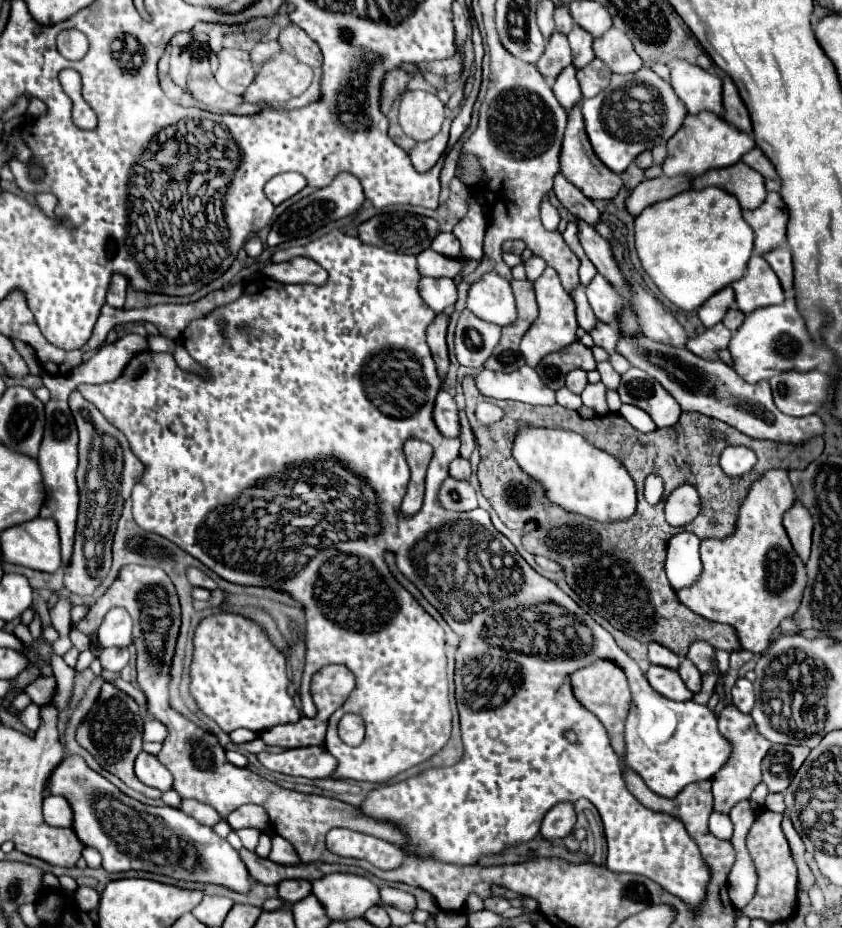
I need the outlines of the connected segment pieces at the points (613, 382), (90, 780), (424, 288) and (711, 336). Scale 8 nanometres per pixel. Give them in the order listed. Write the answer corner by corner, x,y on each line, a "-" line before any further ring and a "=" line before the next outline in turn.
599,362
599,364
597,364
597,372
601,374
601,382
603,382
607,388
615,390
615,388
619,386
621,376
613,370
613,366
611,366
609,362
=
69,754
51,772
47,786
51,794
67,798
73,810
73,830
85,846
95,846
103,856
107,872
147,870
175,880
221,884
237,892
249,892
251,878
237,850
211,828
171,806
145,806
91,770
77,754
=
421,278
419,294
433,312
443,312
447,306
455,304
457,286
451,278
=
715,324
713,328
709,328
705,334
695,336
695,338
687,338
687,350
691,350
693,354
701,356
701,358
717,358
717,350
727,348
731,340
731,330
727,330
723,324

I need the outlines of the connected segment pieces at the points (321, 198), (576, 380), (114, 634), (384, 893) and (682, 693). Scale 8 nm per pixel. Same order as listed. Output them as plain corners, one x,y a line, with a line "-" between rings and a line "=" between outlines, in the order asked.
339,172
339,176
333,178
333,182
321,190
315,190
313,194
301,198
299,202
295,202
293,206
289,206
271,226
271,232
267,236
267,244
269,246
279,246
283,242
289,242
289,240
295,240
295,238
303,238
303,236
309,236
313,234
317,228
333,222
333,220
339,220
339,218
345,218
353,212
357,212
361,208
365,200
365,194
363,194
363,188
361,188
361,182
359,178
355,178
353,174
349,172
=
571,370
571,372
567,374
567,388
569,388
571,392
581,394
585,386
587,386
587,372
583,372
583,370
=
112,608
103,619
103,626
99,626
99,642
103,648
117,646
125,648
131,644
131,618
126,610
=
381,888
381,904
395,906
403,912
415,910
415,896
399,888
=
651,666
645,676
647,676
651,688
665,698
671,698
671,700
677,700
677,702
693,698
691,692
687,692
687,686
683,684
681,676
677,672
671,672
669,668

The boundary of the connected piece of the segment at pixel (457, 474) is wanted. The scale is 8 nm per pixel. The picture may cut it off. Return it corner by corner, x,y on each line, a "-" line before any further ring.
455,458
449,464
449,476
455,478
455,480
469,480
469,476
471,476
471,464
469,464
469,460

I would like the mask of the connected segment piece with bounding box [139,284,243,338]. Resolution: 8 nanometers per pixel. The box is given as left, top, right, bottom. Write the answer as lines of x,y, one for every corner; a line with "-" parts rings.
233,284
227,290
215,290
191,304
157,304
149,308
139,308
139,312
147,312
147,322
155,324
163,336
179,338
191,320
203,318
211,310
237,300
241,292
243,286

